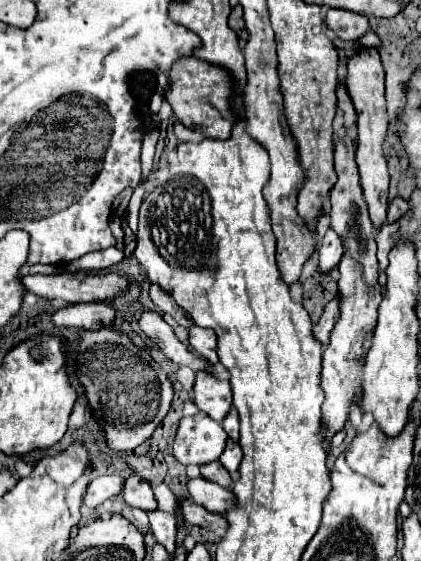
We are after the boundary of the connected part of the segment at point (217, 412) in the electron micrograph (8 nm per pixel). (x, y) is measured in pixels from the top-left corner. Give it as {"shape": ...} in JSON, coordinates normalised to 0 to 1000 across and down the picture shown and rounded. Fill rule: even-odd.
{"shape":[[[470,663],[466,684],[461,684],[461,717],[504,749],[527,752],[551,724],[546,684],[532,677],[518,677],[504,667]]]}

